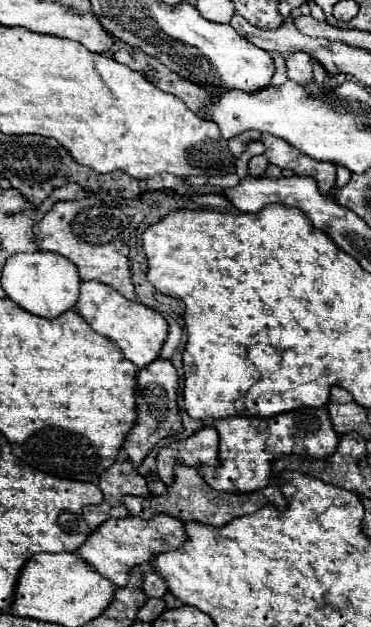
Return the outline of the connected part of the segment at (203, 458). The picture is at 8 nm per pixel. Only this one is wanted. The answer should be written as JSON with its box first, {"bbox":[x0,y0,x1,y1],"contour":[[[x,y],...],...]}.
{"bbox":[155,426,219,486],"contour":[[[203,426],[193,436],[185,440],[171,440],[167,446],[159,448],[155,458],[159,478],[169,486],[173,482],[173,466],[185,464],[199,468],[201,464],[217,466],[217,450],[219,450],[219,434],[213,426]]]}

